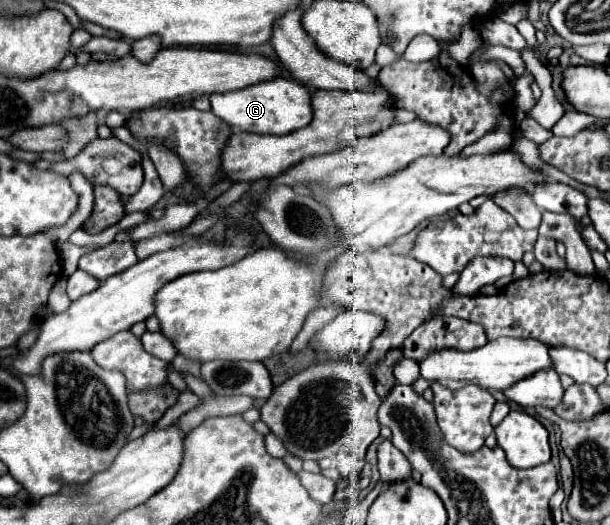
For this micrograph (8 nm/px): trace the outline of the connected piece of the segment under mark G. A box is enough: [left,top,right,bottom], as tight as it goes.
[211,77,313,135]

